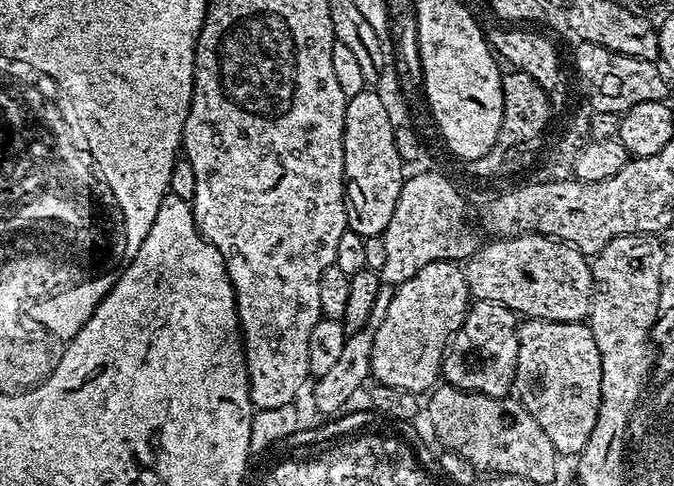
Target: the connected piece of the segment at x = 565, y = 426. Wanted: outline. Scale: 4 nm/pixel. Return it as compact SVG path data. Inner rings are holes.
M525 319L518 327L515 399L542 426L561 457L575 457L586 446L602 398L602 358L587 323Z

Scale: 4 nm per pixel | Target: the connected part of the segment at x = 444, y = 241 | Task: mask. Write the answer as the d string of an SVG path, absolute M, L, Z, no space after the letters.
M442 173L409 175L398 194L398 206L394 206L390 226L384 231L386 262L380 271L381 281L385 285L403 286L422 270L422 266L430 266L430 262L469 260L482 243L481 233L473 228L468 225L468 208L464 205L463 194Z

